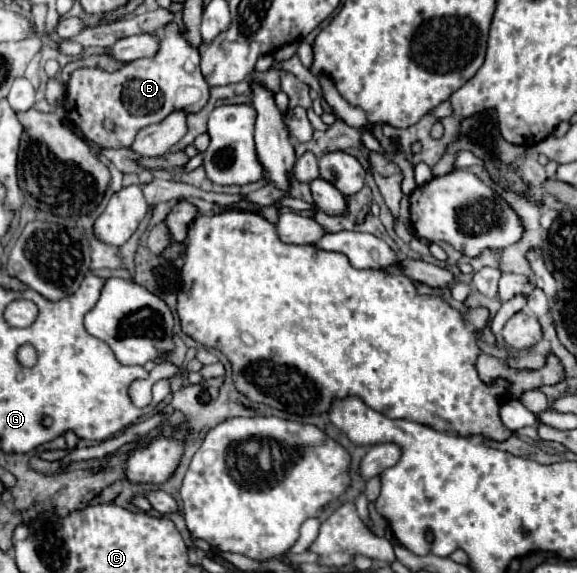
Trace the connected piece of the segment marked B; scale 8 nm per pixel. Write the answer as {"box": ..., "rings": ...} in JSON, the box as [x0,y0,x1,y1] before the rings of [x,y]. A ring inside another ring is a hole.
{"box":[67,22,209,148],"rings":[[[169,22],[159,36],[159,50],[155,56],[127,62],[115,72],[103,72],[97,68],[75,70],[67,88],[67,114],[83,138],[105,148],[131,146],[141,128],[161,122],[179,108],[179,92],[183,86],[193,86],[193,104],[185,106],[183,110],[199,112],[207,104],[209,86],[201,74],[199,60],[199,48],[187,42],[185,32],[175,22]],[[105,120],[113,122],[113,130],[103,126]]]}

